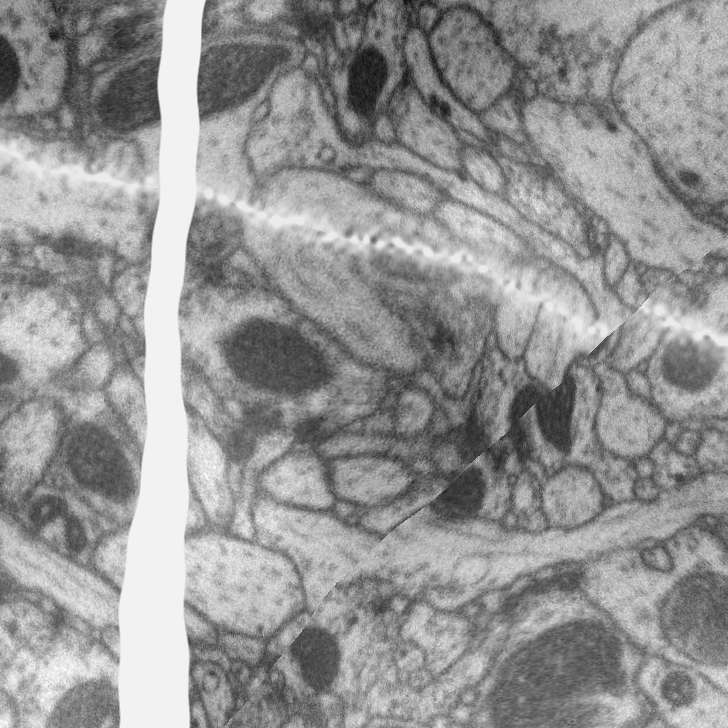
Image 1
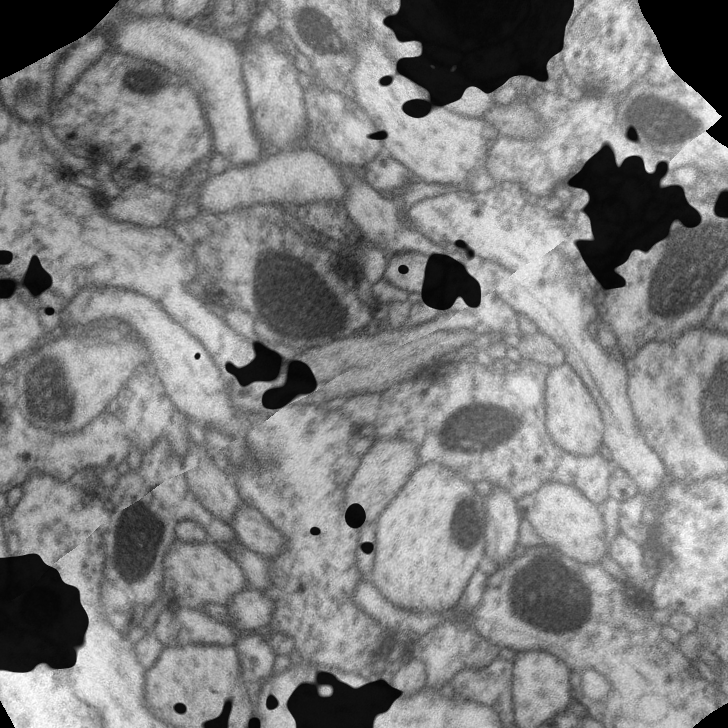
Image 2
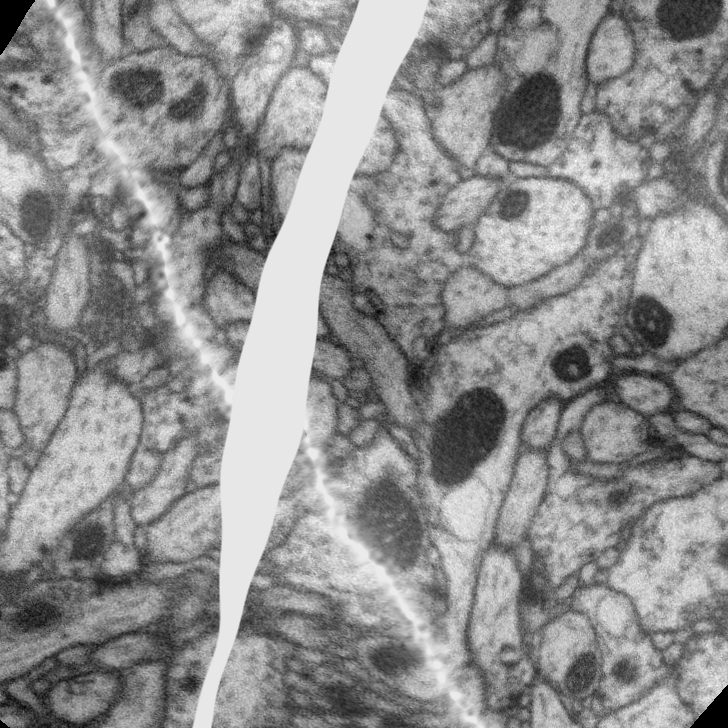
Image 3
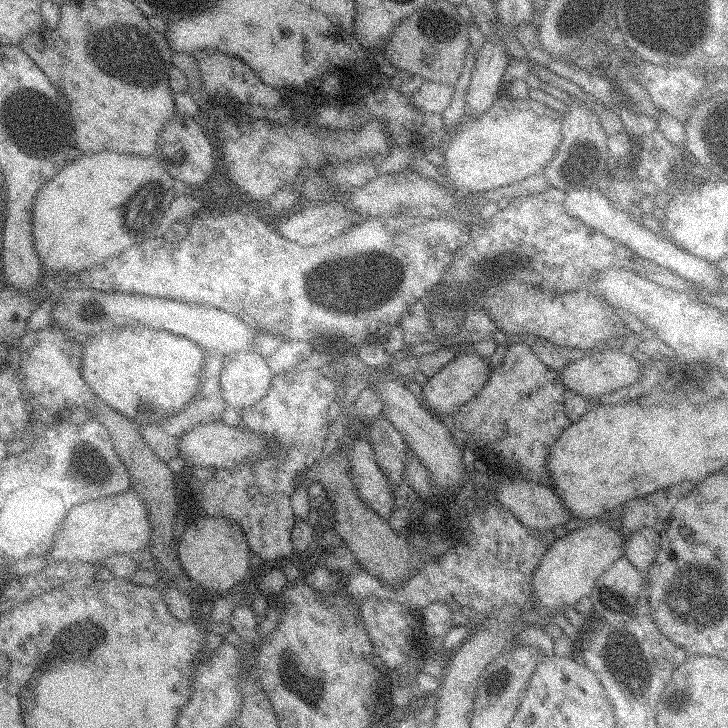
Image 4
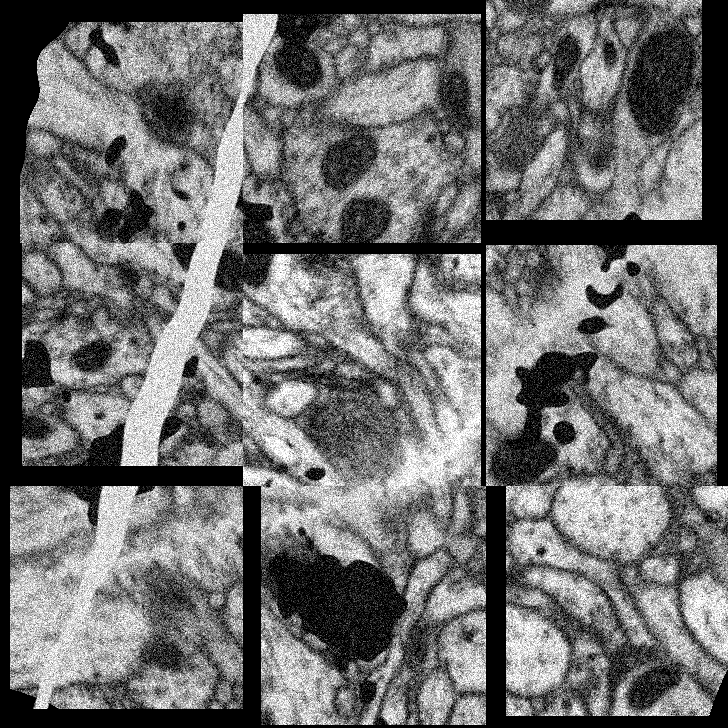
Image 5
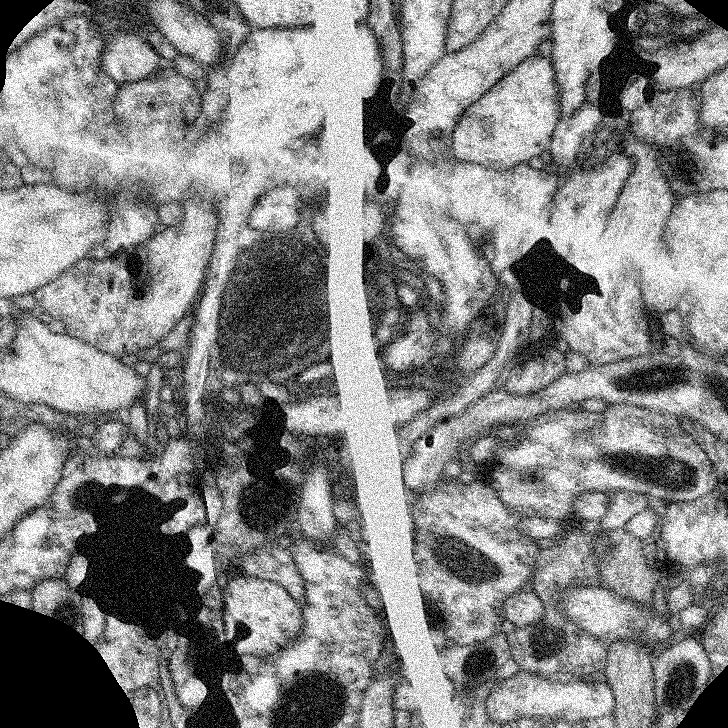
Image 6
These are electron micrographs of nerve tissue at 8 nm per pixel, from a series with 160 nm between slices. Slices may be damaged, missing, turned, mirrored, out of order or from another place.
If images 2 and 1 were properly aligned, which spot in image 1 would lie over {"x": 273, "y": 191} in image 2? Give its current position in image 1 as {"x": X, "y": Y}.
{"x": 126, "y": 367}

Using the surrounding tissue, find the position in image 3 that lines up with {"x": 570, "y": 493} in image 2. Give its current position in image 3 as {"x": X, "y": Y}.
{"x": 427, "y": 135}

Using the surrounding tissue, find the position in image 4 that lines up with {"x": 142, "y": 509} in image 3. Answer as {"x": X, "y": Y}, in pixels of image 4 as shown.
{"x": 613, "y": 376}

